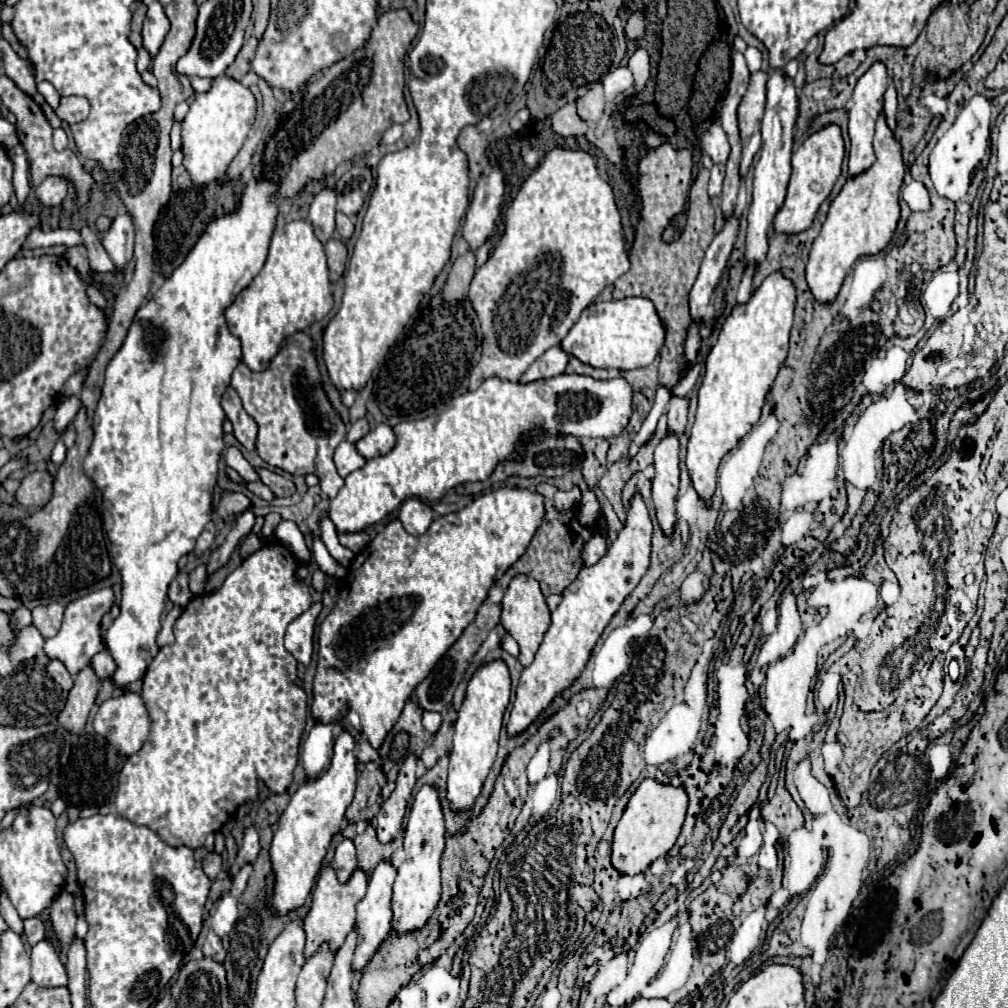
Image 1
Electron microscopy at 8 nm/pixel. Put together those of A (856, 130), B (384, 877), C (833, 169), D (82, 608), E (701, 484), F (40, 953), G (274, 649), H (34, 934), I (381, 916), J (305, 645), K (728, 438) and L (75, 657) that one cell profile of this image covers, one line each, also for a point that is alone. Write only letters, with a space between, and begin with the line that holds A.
A
B I
C
D L
E K
F
G
H
J

